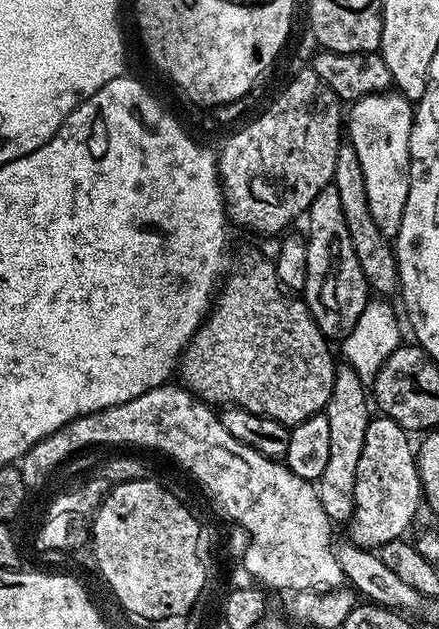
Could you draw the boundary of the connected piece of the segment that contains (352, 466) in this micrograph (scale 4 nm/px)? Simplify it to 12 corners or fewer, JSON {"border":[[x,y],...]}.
{"border":[[345,363],[334,370],[328,463],[314,490],[331,522],[354,516],[356,467],[372,405]]}

